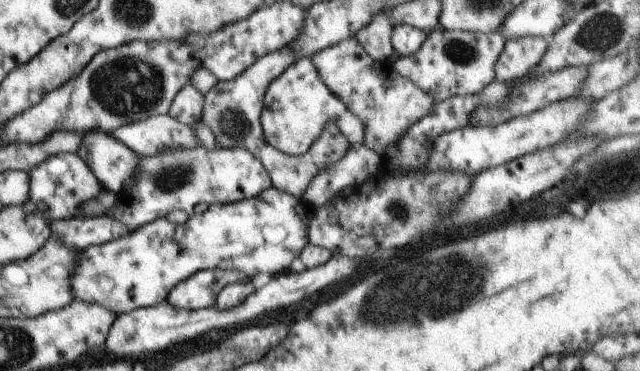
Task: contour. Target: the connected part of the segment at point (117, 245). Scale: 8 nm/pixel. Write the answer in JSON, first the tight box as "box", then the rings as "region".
{"box":[70,187,313,316],"region":[[[271,187],[258,196],[240,202],[208,205],[205,211],[191,214],[181,225],[170,223],[164,217],[157,218],[125,232],[121,237],[80,250],[75,256],[73,273],[70,275],[73,299],[95,304],[119,316],[161,303],[175,284],[201,270],[235,270],[249,277],[256,273],[267,273],[271,277],[290,271],[291,261],[308,244],[306,231],[312,211],[313,207],[301,197],[296,198]]]}

